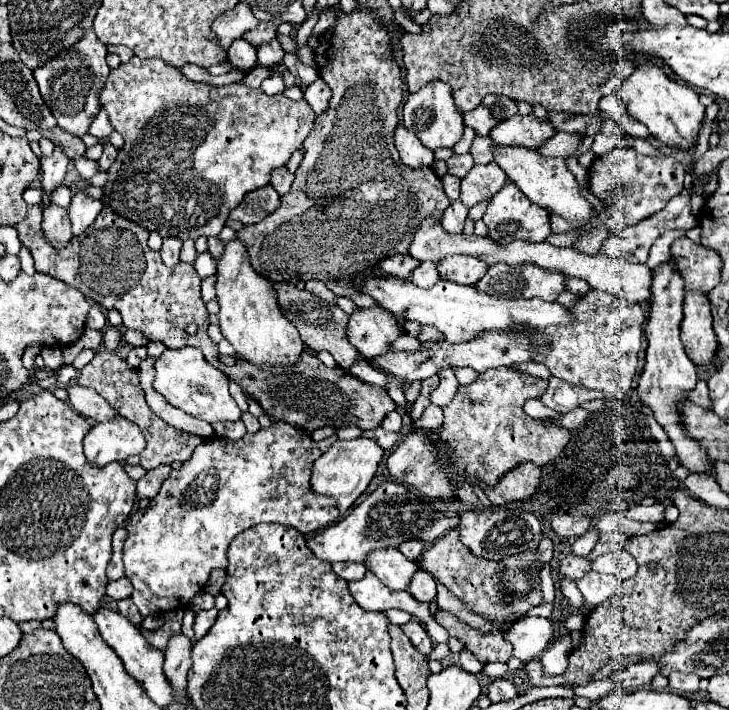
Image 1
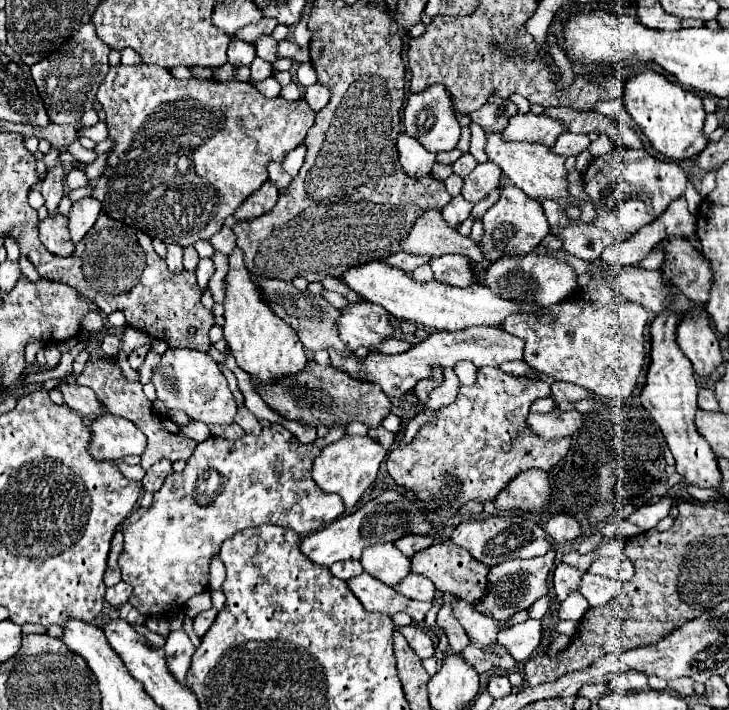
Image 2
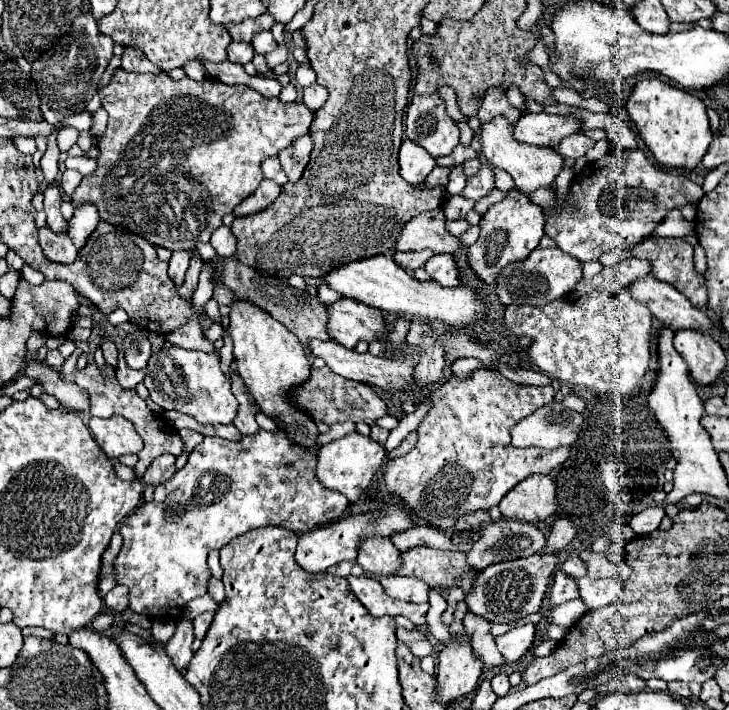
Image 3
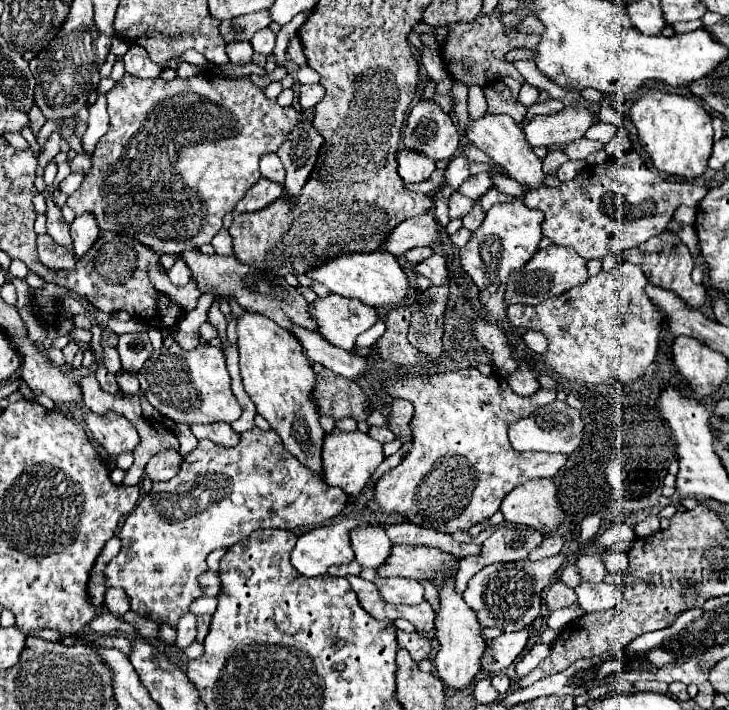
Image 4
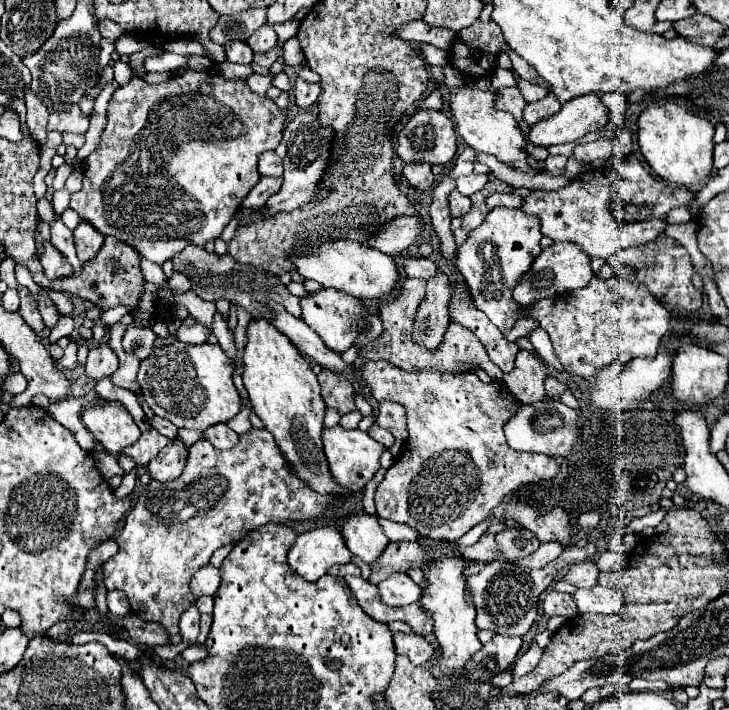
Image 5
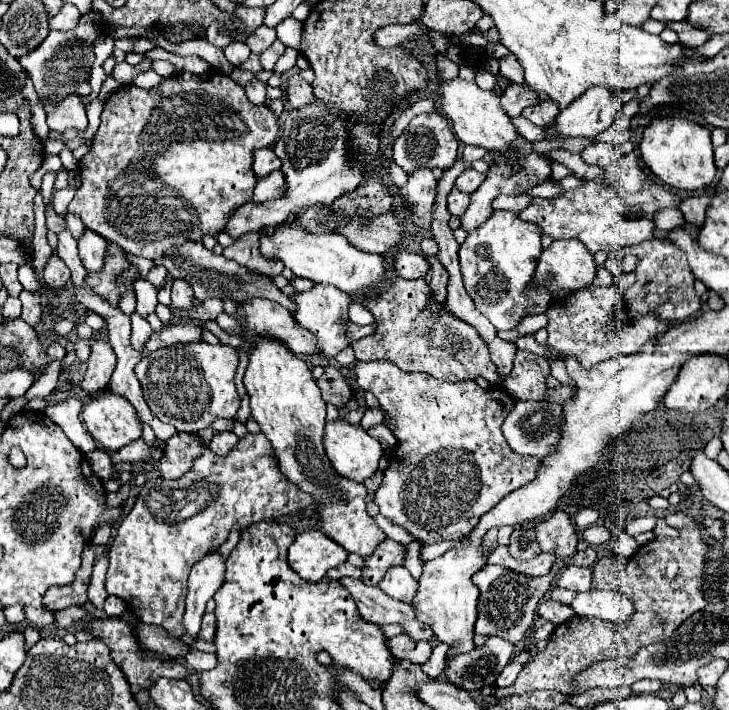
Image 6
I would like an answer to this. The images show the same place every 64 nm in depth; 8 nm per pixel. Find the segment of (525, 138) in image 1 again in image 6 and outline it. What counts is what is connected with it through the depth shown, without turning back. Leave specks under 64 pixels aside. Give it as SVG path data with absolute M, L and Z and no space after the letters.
M594 86L558 114L546 136L596 136L610 128L622 108L614 90Z

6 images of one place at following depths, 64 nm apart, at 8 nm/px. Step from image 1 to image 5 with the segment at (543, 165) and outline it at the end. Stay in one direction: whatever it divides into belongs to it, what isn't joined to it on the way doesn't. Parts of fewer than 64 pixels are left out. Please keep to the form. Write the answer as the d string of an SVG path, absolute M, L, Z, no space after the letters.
M496 68L491 77L491 86L488 90L480 90L480 88L472 88L468 84L460 86L458 90L450 90L448 102L450 102L450 114L454 118L456 124L456 132L464 138L464 142L478 150L478 152L486 152L496 156L500 162L526 172L526 174L536 174L536 170L532 170L526 162L526 152L522 150L526 146L526 138L522 136L516 120L512 118L512 114L504 112L504 110L496 110L494 108L494 100L498 90L504 87L511 87L516 81L510 70Z

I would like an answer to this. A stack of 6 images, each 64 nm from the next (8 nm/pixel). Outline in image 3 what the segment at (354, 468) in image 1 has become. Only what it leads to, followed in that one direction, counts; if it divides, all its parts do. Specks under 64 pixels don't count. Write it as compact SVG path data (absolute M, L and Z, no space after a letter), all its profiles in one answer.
M352 432L352 434L346 434L344 438L338 438L338 440L324 444L320 448L316 476L326 488L338 490L344 496L348 496L350 502L354 502L370 484L370 480L376 474L376 470L380 468L384 456L386 456L386 450L380 442L374 442L372 438L362 436L358 432Z

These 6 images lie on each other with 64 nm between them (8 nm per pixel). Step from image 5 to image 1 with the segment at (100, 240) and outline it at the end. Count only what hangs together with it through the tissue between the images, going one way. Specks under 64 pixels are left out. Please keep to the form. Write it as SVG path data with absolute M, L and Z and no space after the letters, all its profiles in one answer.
M76 192L72 196L70 208L68 208L68 216L72 222L72 234L80 236L96 220L100 210L102 210L100 200L94 200L94 198L86 196L84 192Z

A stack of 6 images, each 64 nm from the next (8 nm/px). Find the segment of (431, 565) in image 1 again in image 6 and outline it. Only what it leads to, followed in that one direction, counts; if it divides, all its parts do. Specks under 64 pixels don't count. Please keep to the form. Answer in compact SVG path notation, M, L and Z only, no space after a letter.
M386 538L378 544L372 556L364 558L362 582L368 586L376 586L392 564L404 564L404 550L402 550L402 544Z

